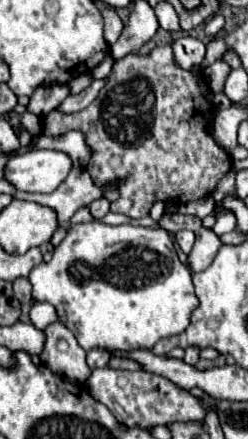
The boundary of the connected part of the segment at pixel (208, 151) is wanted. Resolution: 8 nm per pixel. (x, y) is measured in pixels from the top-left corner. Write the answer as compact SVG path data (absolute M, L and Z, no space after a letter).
M171 45L155 47L147 55L127 55L115 61L111 73L107 75L105 87L99 91L97 99L79 113L59 113L51 111L43 123L43 135L63 135L71 129L79 129L87 137L87 145L93 155L87 171L95 183L111 183L115 177L125 179L123 187L119 187L119 199L111 203L113 213L123 213L131 219L147 217L153 197L165 203L175 201L197 201L215 191L219 179L231 171L231 157L213 141L209 133L211 105L203 97L207 89L205 81L197 81L197 77L185 69L181 69L175 61Z

